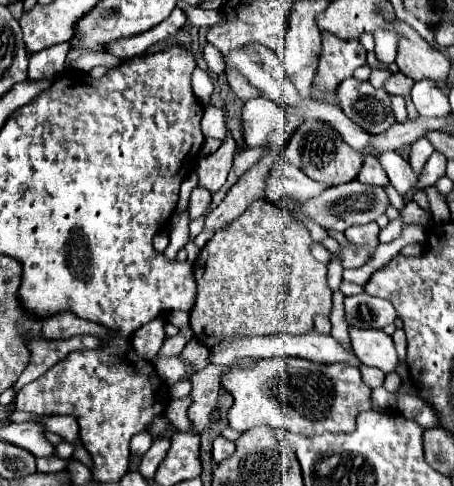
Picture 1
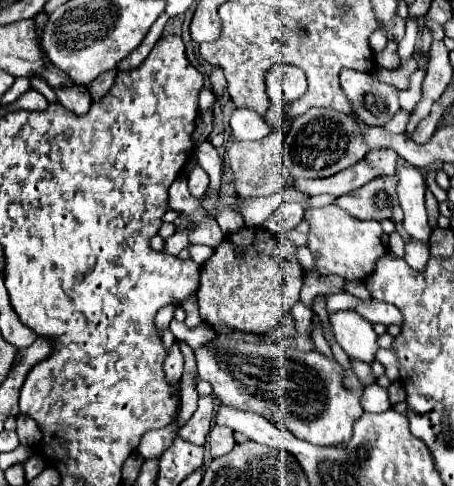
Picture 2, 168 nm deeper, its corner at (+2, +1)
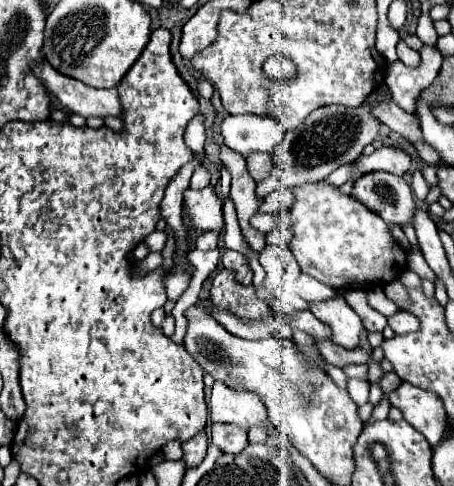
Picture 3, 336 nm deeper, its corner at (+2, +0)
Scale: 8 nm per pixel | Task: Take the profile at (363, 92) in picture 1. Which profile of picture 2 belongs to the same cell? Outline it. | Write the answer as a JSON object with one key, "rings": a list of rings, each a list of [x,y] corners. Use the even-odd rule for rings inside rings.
{"rings":[[[343,70],[341,86],[343,86],[345,94],[351,98],[353,106],[355,106],[355,116],[359,120],[363,120],[367,126],[383,126],[385,122],[389,122],[401,110],[401,106],[397,102],[399,90],[391,84],[379,82],[371,74],[363,74],[363,72],[355,72],[355,70]]]}

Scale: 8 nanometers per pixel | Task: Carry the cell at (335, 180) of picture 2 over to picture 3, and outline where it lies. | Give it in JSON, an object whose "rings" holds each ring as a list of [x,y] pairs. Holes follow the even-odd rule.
{"rings":[[[379,147],[375,153],[361,155],[353,163],[353,171],[351,171],[349,179],[357,181],[359,177],[373,173],[373,171],[387,171],[393,175],[403,175],[405,171],[409,171],[409,167],[411,167],[411,159],[403,149]]]}

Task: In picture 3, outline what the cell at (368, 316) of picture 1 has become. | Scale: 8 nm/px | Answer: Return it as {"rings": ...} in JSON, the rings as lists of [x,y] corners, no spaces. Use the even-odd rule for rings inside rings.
{"rings":[[[397,311],[395,315],[389,317],[389,327],[395,333],[411,333],[411,331],[419,329],[419,321],[417,321],[417,317],[413,317],[407,311]]]}

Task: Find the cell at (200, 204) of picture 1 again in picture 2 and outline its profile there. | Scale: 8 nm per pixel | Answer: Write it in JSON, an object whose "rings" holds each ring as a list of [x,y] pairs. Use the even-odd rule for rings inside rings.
{"rings":[[[197,166],[197,168],[193,168],[193,170],[189,172],[187,180],[189,180],[189,192],[191,192],[195,198],[201,198],[203,192],[207,190],[207,186],[209,186],[209,176],[207,176],[207,172]]]}

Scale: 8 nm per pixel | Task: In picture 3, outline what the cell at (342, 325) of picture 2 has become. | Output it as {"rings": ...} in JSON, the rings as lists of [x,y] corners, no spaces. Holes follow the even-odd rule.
{"rings":[[[343,295],[325,303],[313,303],[311,313],[331,327],[331,341],[345,349],[357,349],[365,325],[361,317],[349,307]]]}

